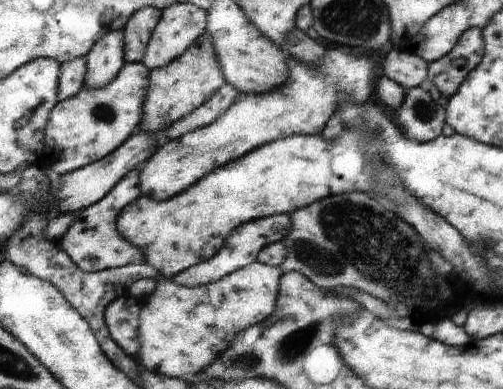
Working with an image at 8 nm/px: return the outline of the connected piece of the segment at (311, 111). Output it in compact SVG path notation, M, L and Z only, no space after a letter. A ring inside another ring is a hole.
M328 49L319 65L306 65L288 55L286 67L288 79L280 87L254 95L242 92L238 101L210 125L190 135L161 142L140 170L142 196L155 201L170 200L216 169L226 167L266 143L292 135L320 134L344 101L364 106L372 93L372 63L346 53L346 49Z

